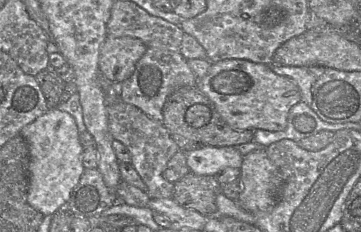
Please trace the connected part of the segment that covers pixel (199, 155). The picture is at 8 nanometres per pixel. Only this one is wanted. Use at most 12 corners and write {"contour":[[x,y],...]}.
{"contour":[[206,146],[185,153],[189,172],[214,176],[241,169],[232,146]]}

